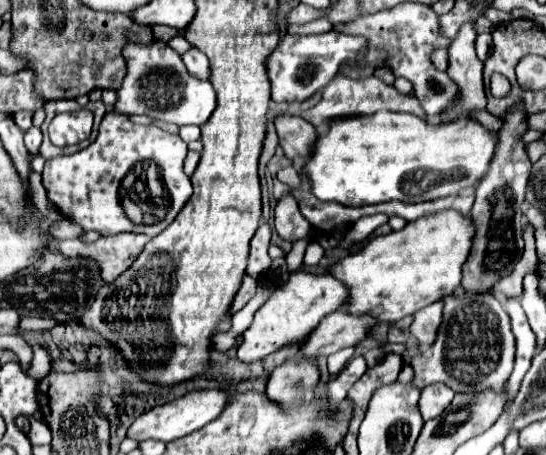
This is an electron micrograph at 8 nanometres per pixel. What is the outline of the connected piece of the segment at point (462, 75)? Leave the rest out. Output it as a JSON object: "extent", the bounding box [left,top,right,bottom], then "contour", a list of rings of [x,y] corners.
{"extent":[442,20,486,120],"contour":[[[476,20],[464,22],[456,38],[448,46],[448,76],[460,88],[460,100],[442,116],[442,120],[454,120],[464,110],[486,108],[484,84],[482,84],[482,62],[474,50],[476,42]]]}

